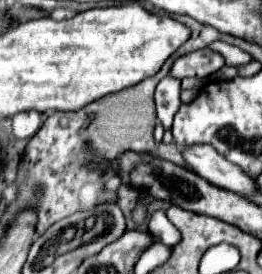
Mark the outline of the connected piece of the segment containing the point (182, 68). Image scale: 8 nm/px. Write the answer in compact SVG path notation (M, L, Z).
M200 49L200 51L192 51L192 53L186 53L186 55L178 57L172 63L170 77L176 77L176 79L184 79L184 77L204 79L204 77L216 73L222 67L224 67L222 55L212 53L210 49Z

